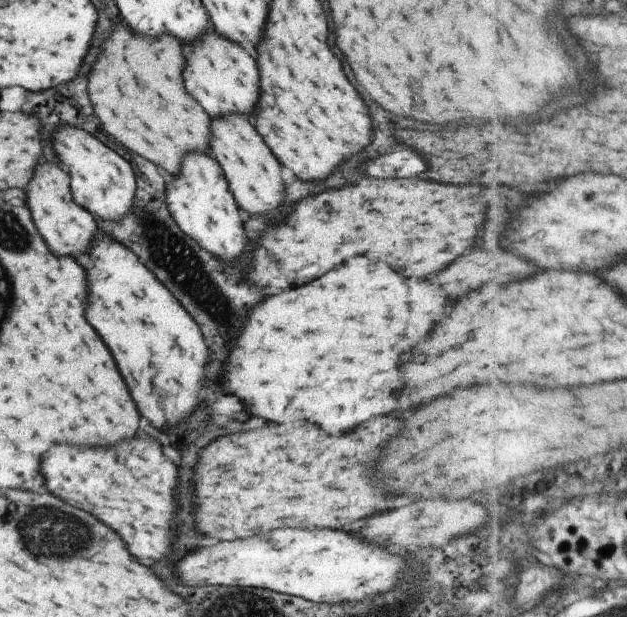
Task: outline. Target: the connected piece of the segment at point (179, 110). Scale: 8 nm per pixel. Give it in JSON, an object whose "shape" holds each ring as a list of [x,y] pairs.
{"shape":[[[117,27],[101,49],[91,77],[89,95],[103,129],[133,153],[145,157],[169,175],[177,175],[187,153],[209,154],[211,119],[185,91],[185,57],[175,37],[147,39],[133,35],[129,27]]]}

